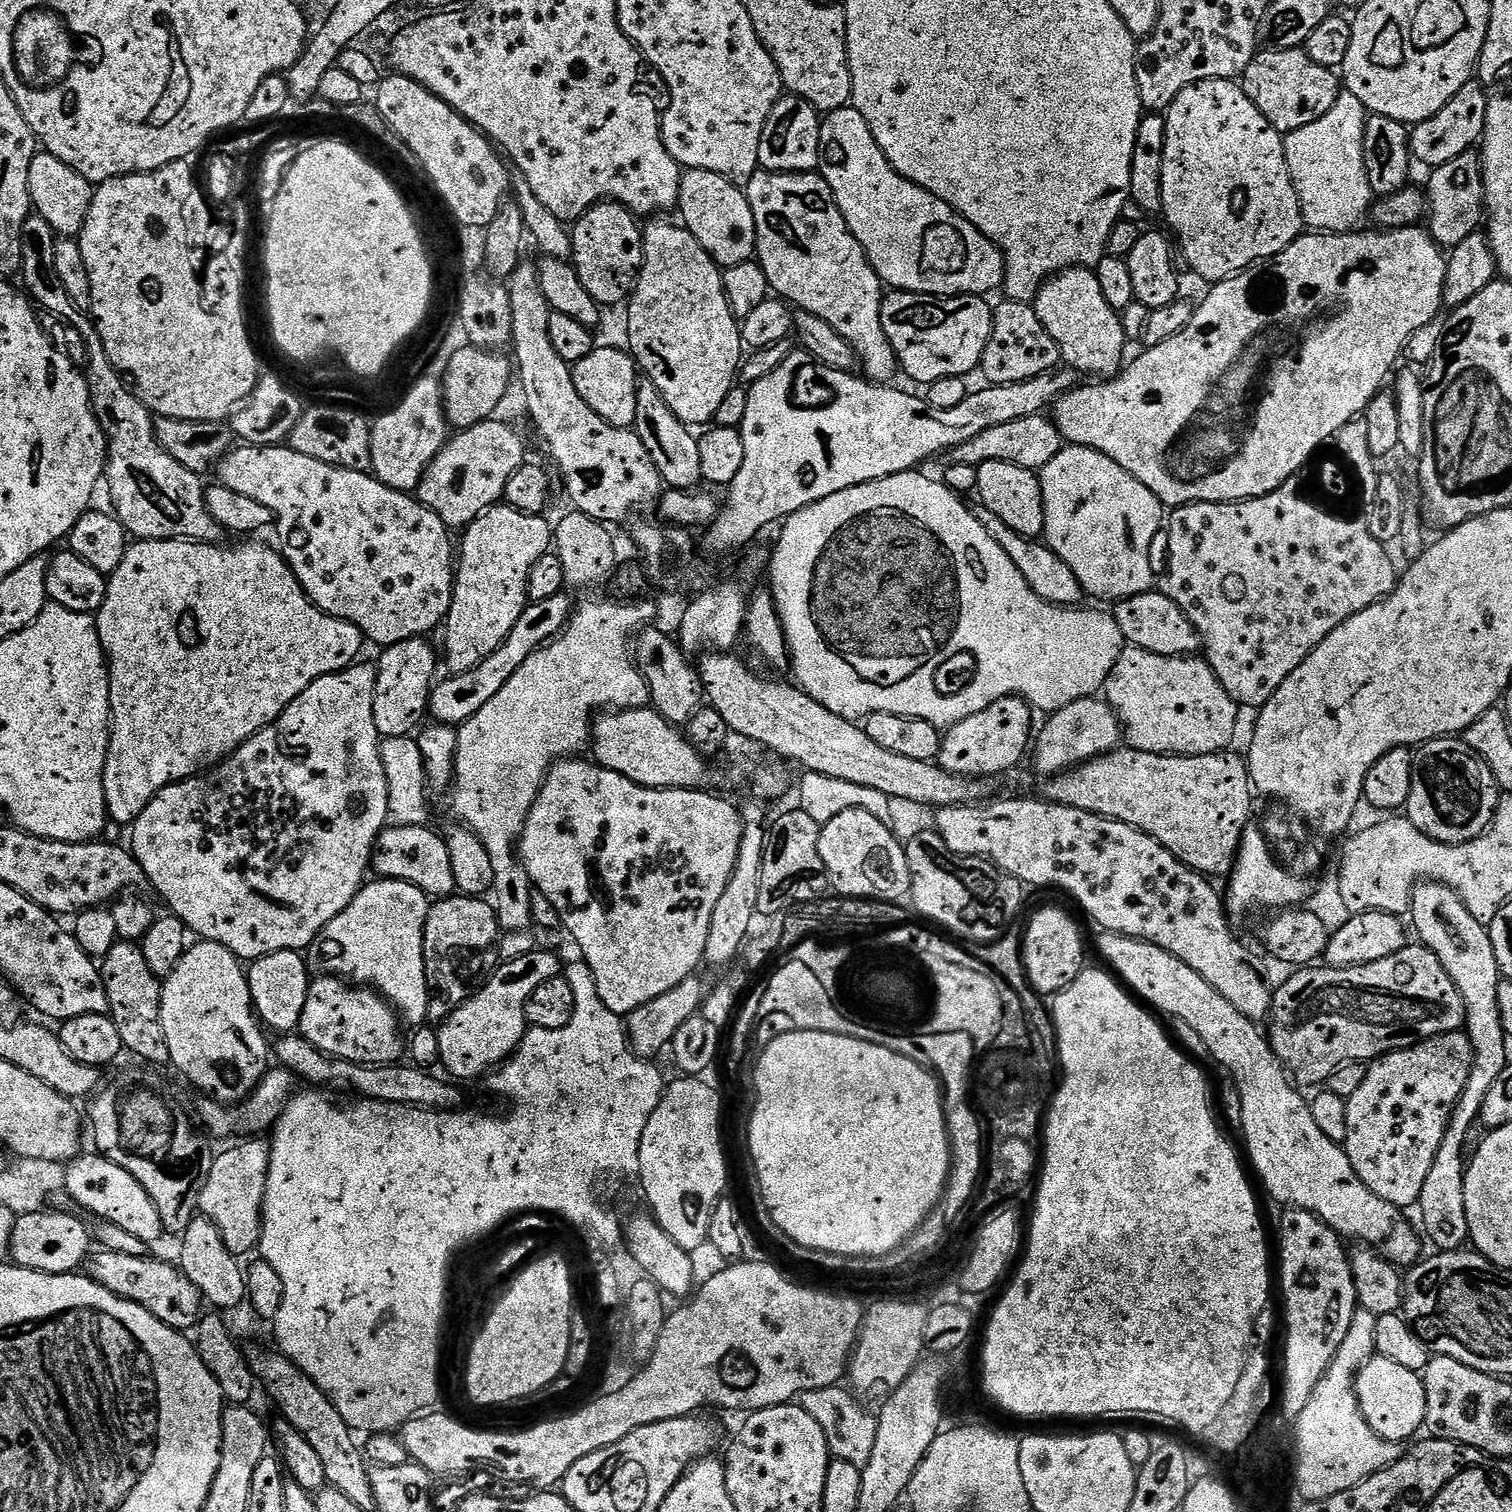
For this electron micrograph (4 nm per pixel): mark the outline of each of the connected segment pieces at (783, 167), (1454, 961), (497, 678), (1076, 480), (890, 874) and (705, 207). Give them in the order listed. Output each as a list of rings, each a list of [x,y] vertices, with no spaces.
[[[781,95],[780,101],[770,110],[770,118],[762,130],[762,142],[758,142],[760,168],[766,172],[790,172],[793,174],[812,174],[820,166],[820,122],[822,116],[814,105],[801,96]]]
[[[1421,882],[1417,884],[1415,890],[1412,891],[1412,907],[1410,909],[1410,917],[1411,916],[1412,916],[1412,924],[1413,924],[1413,925],[1411,924],[1411,927],[1414,929],[1414,932],[1415,932],[1414,927],[1416,927],[1416,932],[1418,935],[1420,935],[1419,943],[1423,945],[1423,947],[1429,948],[1433,952],[1433,954],[1438,958],[1438,962],[1442,962],[1442,966],[1446,970],[1446,974],[1450,974],[1450,978],[1454,982],[1454,986],[1458,986],[1458,994],[1462,994],[1462,998],[1464,999],[1464,1028],[1467,1031],[1468,1037],[1470,1038],[1470,1042],[1472,1043],[1472,1049],[1474,1050],[1474,1062],[1472,1064],[1472,1073],[1470,1074],[1470,1078],[1468,1079],[1468,1082],[1466,1084],[1466,1090],[1462,1094],[1462,1098],[1460,1099],[1459,1103],[1456,1104],[1456,1109],[1453,1110],[1452,1112],[1452,1117],[1450,1118],[1450,1122],[1448,1123],[1448,1129],[1446,1130],[1446,1134],[1442,1134],[1442,1146],[1438,1146],[1438,1154],[1434,1154],[1434,1166],[1430,1166],[1430,1174],[1426,1174],[1426,1183],[1425,1185],[1422,1186],[1422,1194],[1420,1195],[1420,1202],[1418,1205],[1418,1211],[1420,1211],[1420,1220],[1422,1223],[1424,1223],[1425,1233],[1423,1232],[1423,1235],[1425,1237],[1427,1237],[1426,1235],[1428,1235],[1429,1238],[1432,1239],[1432,1244],[1434,1246],[1433,1249],[1436,1249],[1442,1252],[1458,1252],[1458,1251],[1461,1251],[1461,1249],[1463,1249],[1465,1245],[1469,1243],[1469,1240],[1470,1240],[1470,1237],[1468,1235],[1468,1219],[1466,1218],[1466,1190],[1464,1189],[1464,1170],[1466,1167],[1466,1152],[1464,1156],[1464,1147],[1466,1147],[1468,1144],[1468,1135],[1471,1134],[1472,1127],[1474,1127],[1475,1125],[1477,1126],[1478,1124],[1478,1121],[1480,1119],[1480,1111],[1482,1110],[1482,1104],[1484,1103],[1486,1099],[1486,1094],[1489,1093],[1490,1088],[1494,1086],[1494,1082],[1498,1081],[1498,1078],[1502,1074],[1504,1068],[1507,1067],[1507,1065],[1510,1063],[1510,1057],[1508,1057],[1508,1044],[1510,1044],[1510,1040],[1509,1040],[1509,1037],[1505,1036],[1504,1034],[1504,1027],[1502,1026],[1502,1014],[1498,1010],[1498,986],[1500,985],[1502,977],[1500,975],[1500,967],[1498,966],[1498,958],[1494,958],[1494,946],[1490,942],[1490,934],[1488,933],[1487,927],[1482,922],[1478,922],[1478,918],[1474,918],[1474,914],[1470,914],[1470,910],[1466,910],[1466,906],[1463,904],[1463,902],[1460,901],[1460,895],[1456,893],[1454,889],[1452,889],[1450,886],[1446,886],[1445,884],[1441,884],[1439,882]]]
[[[563,591],[554,594],[554,598],[531,601],[524,609],[522,618],[514,622],[514,630],[510,630],[504,644],[498,650],[494,650],[490,658],[486,658],[469,672],[445,675],[445,680],[441,679],[433,687],[432,695],[428,698],[428,712],[432,716],[431,719],[438,724],[459,726],[474,718],[474,714],[478,714],[478,710],[482,710],[482,706],[486,706],[486,702],[490,702],[490,698],[494,698],[494,694],[498,694],[498,690],[502,690],[502,686],[506,686],[506,682],[514,678],[518,666],[522,666],[522,662],[526,662],[530,654],[543,648],[567,628],[568,620],[574,611],[574,603],[572,604],[568,595],[567,591]]]
[[[1065,446],[1058,454],[1054,454],[1054,458],[1050,458],[1050,462],[1046,462],[1044,468],[1039,469],[1040,485],[1042,486],[1042,502],[1044,503],[1044,534],[1043,543],[1058,555],[1070,570],[1074,572],[1083,591],[1090,597],[1092,596],[1113,596],[1113,601],[1121,601],[1124,597],[1137,595],[1139,592],[1153,591],[1152,584],[1152,543],[1156,540],[1156,535],[1161,535],[1162,525],[1166,520],[1165,505],[1150,490],[1146,490],[1146,486],[1142,486],[1142,482],[1138,482],[1138,478],[1134,478],[1134,474],[1130,474],[1126,470],[1122,470],[1122,466],[1118,466],[1118,462],[1114,462],[1114,458],[1110,458],[1106,454],[1102,454],[1098,450],[1090,450],[1089,448],[1078,448],[1075,446]]]
[[[865,809],[845,810],[823,825],[818,838],[818,854],[822,854],[831,891],[841,897],[900,902],[903,896],[905,899],[911,893],[912,875],[906,862],[904,844],[896,838],[887,823],[874,818],[874,814],[868,814]]]
[[[689,168],[680,177],[680,202],[678,205],[679,219],[682,221],[683,227],[690,230],[690,234],[694,234],[694,238],[698,238],[698,242],[702,242],[702,250],[706,250],[706,254],[710,254],[710,258],[714,258],[714,262],[719,264],[721,269],[732,268],[740,263],[751,261],[756,254],[756,227],[754,226],[754,210],[750,210],[750,202],[748,201],[748,193],[735,180],[727,180],[722,174],[714,174],[710,170],[702,170],[701,168]]]

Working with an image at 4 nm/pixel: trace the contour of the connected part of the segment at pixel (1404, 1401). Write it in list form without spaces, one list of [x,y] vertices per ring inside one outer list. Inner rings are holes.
[[[1375,1355],[1364,1361],[1356,1376],[1356,1401],[1368,1425],[1384,1440],[1403,1445],[1404,1440],[1411,1441],[1415,1432],[1424,1428],[1426,1390],[1421,1373],[1406,1370],[1406,1366],[1390,1362],[1390,1358]]]

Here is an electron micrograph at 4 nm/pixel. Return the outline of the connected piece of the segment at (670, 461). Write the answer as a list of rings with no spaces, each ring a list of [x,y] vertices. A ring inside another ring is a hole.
[[[644,382],[640,386],[640,401],[634,430],[642,438],[646,450],[650,450],[650,458],[654,458],[654,466],[658,466],[661,481],[668,488],[692,490],[696,483],[704,480],[702,474],[702,458],[698,455],[700,445],[697,433],[689,425],[683,424],[666,406],[666,398],[658,390],[658,386]]]

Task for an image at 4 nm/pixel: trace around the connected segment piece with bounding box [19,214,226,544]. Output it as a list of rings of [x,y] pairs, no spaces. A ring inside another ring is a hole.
[[[29,214],[20,235],[22,262],[19,275],[24,276],[27,295],[45,313],[60,317],[81,335],[88,364],[86,379],[92,408],[108,436],[106,488],[108,484],[116,519],[124,527],[125,533],[137,541],[194,540],[205,544],[223,541],[222,538],[226,536],[224,528],[214,522],[210,510],[204,505],[205,481],[200,481],[203,479],[197,473],[186,470],[178,458],[170,458],[170,454],[162,450],[156,437],[153,413],[138,399],[125,377],[116,371],[110,358],[106,358],[102,338],[91,315],[85,309],[74,306],[70,294],[66,294],[66,286],[62,286],[58,270],[54,270],[57,239],[46,218]]]

